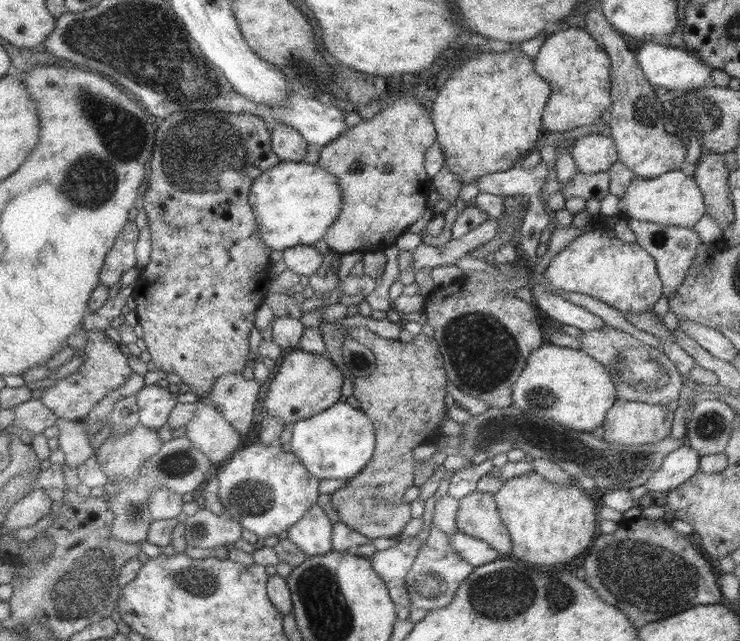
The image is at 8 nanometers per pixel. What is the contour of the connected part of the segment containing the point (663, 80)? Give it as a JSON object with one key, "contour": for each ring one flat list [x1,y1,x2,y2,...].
{"contour":[[652,41,643,42,636,58,650,84,661,91,668,89,681,93,712,85,710,74,712,74,714,68,708,66,701,58,695,57,690,51,684,48,674,47,668,43,662,45]]}

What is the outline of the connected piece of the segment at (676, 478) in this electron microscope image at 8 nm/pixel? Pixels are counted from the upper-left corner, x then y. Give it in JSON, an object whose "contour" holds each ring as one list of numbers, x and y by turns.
{"contour":[[685,444,666,455,660,468,644,484,649,491,670,492,699,471,701,454]]}

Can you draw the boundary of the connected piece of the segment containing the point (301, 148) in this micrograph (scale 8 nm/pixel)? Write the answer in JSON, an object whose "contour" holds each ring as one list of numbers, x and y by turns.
{"contour":[[276,125,272,134,272,150,278,155,280,161,301,162,308,154,308,145,300,132,286,127,286,125]]}

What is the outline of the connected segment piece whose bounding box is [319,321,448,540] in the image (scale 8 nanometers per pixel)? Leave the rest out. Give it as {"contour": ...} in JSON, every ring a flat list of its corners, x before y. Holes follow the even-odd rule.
{"contour":[[324,321,319,328,328,356,338,365,342,374,353,382,353,395,360,402,359,409,372,421,376,437,375,451,370,462,357,475,349,478,344,486,340,486,335,493,330,494,332,506,338,512,340,521,366,536,367,539,393,538,402,534,402,530,411,519,410,503,406,502,404,495,408,488,415,485,417,461,412,457,412,450,416,446,431,443,437,435,440,436,441,428,448,419,448,409,444,403,448,378,439,344,434,337,428,337,423,332,416,335,412,343,404,343,398,339,382,338,364,326,341,329,338,321],[345,336,356,339,374,353,376,370,372,374,359,378,348,370,343,357]]}

